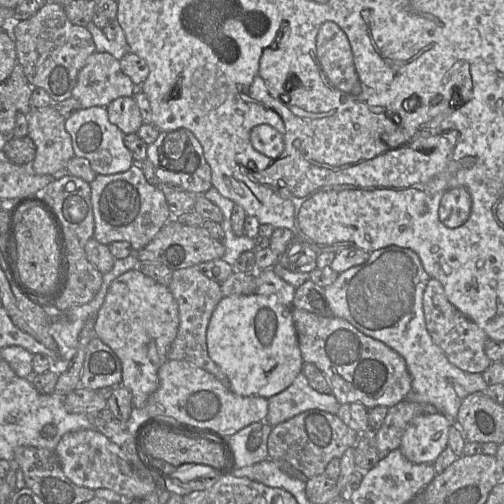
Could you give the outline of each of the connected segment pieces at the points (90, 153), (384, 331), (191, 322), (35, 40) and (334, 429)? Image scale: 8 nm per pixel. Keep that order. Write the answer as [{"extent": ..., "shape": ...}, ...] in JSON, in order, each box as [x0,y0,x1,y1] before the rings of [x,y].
[{"extent":[65,107,134,175],"shape":[[[106,107],[80,109],[65,120],[65,129],[71,136],[75,156],[86,158],[97,175],[126,172],[134,164],[131,152],[124,145],[125,134],[109,121]]]},{"extent":[324,245,488,423],"shape":[[[390,245],[370,252],[365,263],[339,273],[333,284],[324,287],[324,294],[333,316],[348,321],[363,334],[383,342],[404,358],[412,379],[411,390],[404,400],[433,405],[451,423],[453,420],[456,421],[463,401],[454,391],[453,383],[463,386],[468,394],[485,392],[488,385],[481,373],[469,373],[450,363],[428,333],[423,311],[423,296],[430,278],[419,256],[413,250]]]},{"extent":[167,266,230,389],"shape":[[[192,266],[174,270],[168,288],[178,304],[179,326],[176,337],[168,349],[167,359],[190,362],[214,375],[230,389],[227,376],[208,356],[206,342],[206,331],[211,315],[223,297],[220,284],[206,277],[196,266]]]},{"extent":[11,2,96,103],"shape":[[[46,2],[33,16],[14,22],[11,28],[16,46],[17,63],[22,66],[32,89],[33,87],[42,88],[53,103],[72,97],[72,90],[80,70],[87,58],[96,51],[92,35],[87,28],[71,23],[66,16],[64,6],[54,2]]]},{"extent":[268,409,359,479],"shape":[[[314,409],[302,412],[282,423],[272,427],[268,437],[268,456],[274,461],[285,461],[295,469],[299,470],[304,479],[323,474],[327,464],[334,458],[341,458],[344,452],[354,447],[359,439],[359,433],[348,427],[336,414]]]}]

